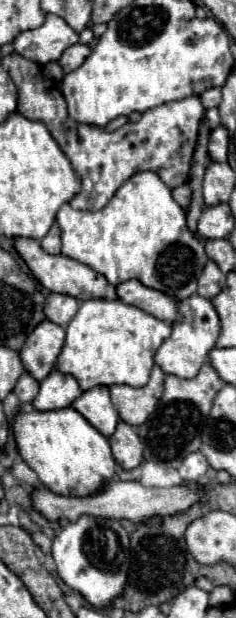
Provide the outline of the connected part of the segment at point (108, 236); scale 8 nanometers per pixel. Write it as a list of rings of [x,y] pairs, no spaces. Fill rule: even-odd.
[[[139,172],[131,176],[109,200],[109,204],[97,212],[73,210],[69,204],[63,204],[57,212],[57,224],[61,228],[63,248],[61,252],[73,260],[79,260],[103,274],[109,284],[117,286],[125,280],[139,280],[143,286],[165,292],[175,300],[185,300],[197,292],[197,280],[209,260],[199,260],[203,254],[203,244],[187,228],[183,208],[173,200],[171,190],[161,182],[155,172]]]

